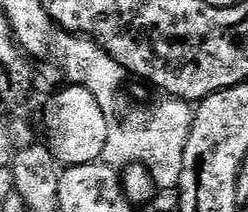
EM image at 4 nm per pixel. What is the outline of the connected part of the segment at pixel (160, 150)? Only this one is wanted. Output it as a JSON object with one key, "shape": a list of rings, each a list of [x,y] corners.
{"shape":[[[67,35],[62,44],[62,70],[71,85],[84,86],[96,97],[104,110],[108,122],[108,139],[101,161],[120,170],[130,164],[146,167],[155,187],[159,190],[175,191],[183,174],[184,148],[187,147],[188,132],[194,123],[193,107],[181,99],[166,98],[150,106],[121,104],[118,100],[124,80],[128,75],[120,64],[108,56],[90,38]]]}

